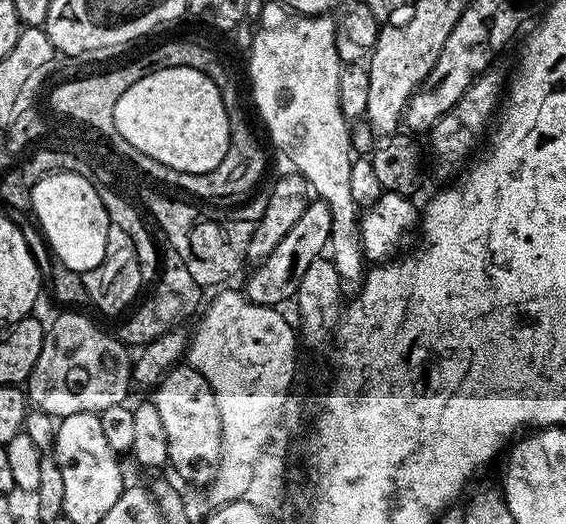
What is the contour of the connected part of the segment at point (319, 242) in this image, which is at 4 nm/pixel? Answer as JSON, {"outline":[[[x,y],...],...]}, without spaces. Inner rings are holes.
{"outline":[[[319,199],[309,200],[306,211],[290,231],[286,231],[286,239],[266,255],[264,261],[255,266],[256,269],[248,277],[248,282],[242,285],[243,292],[254,304],[283,306],[283,301],[290,301],[296,296],[296,288],[300,285],[302,275],[306,275],[306,267],[310,263],[321,260],[320,253],[329,248],[328,240],[332,230],[332,212],[324,201]]]}

